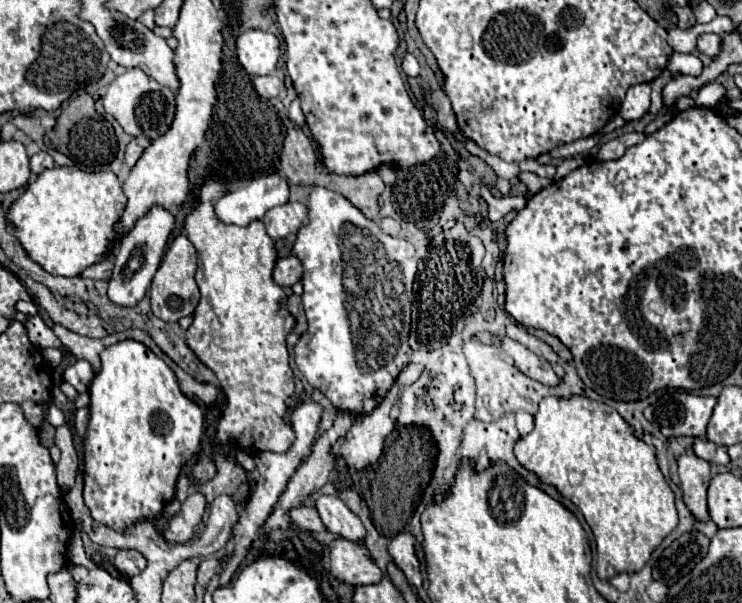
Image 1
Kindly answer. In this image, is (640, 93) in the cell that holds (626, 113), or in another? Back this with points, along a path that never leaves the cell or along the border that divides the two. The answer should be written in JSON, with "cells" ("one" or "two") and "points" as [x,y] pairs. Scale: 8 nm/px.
{"cells":"one","points":[[635,113]]}

